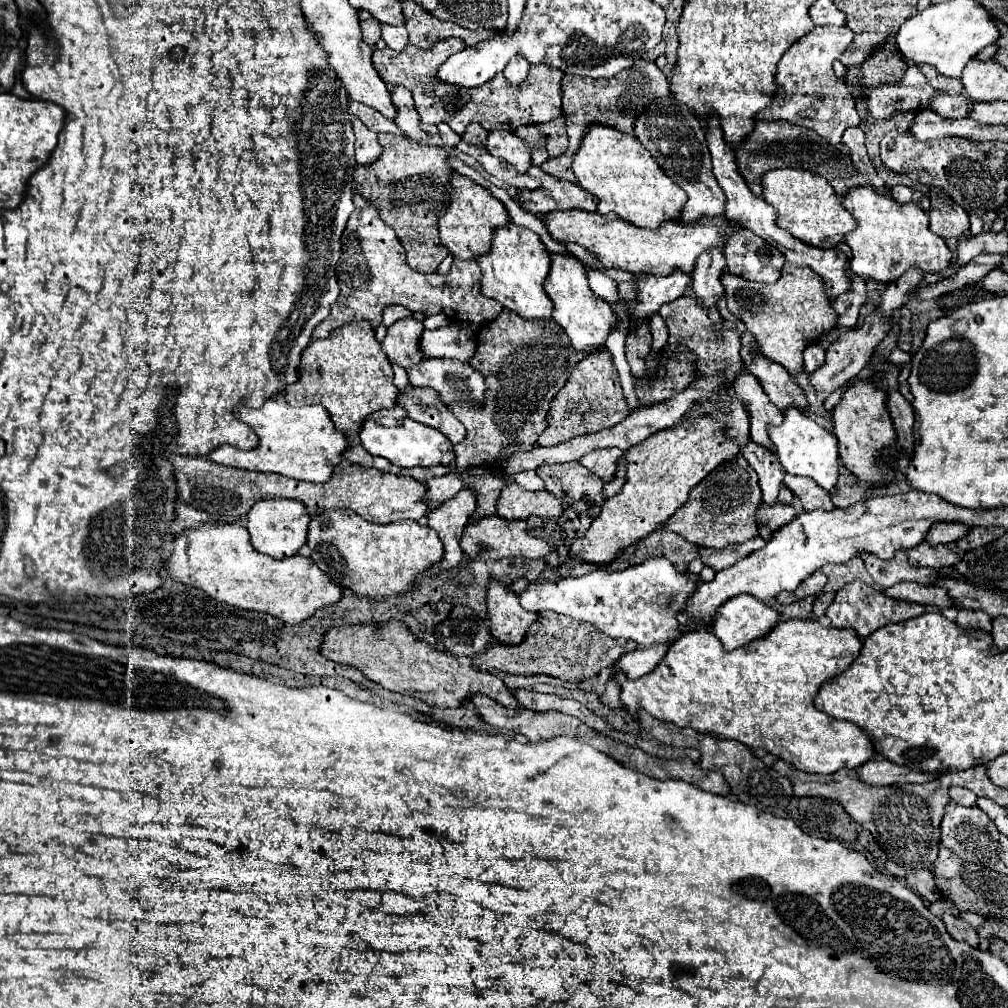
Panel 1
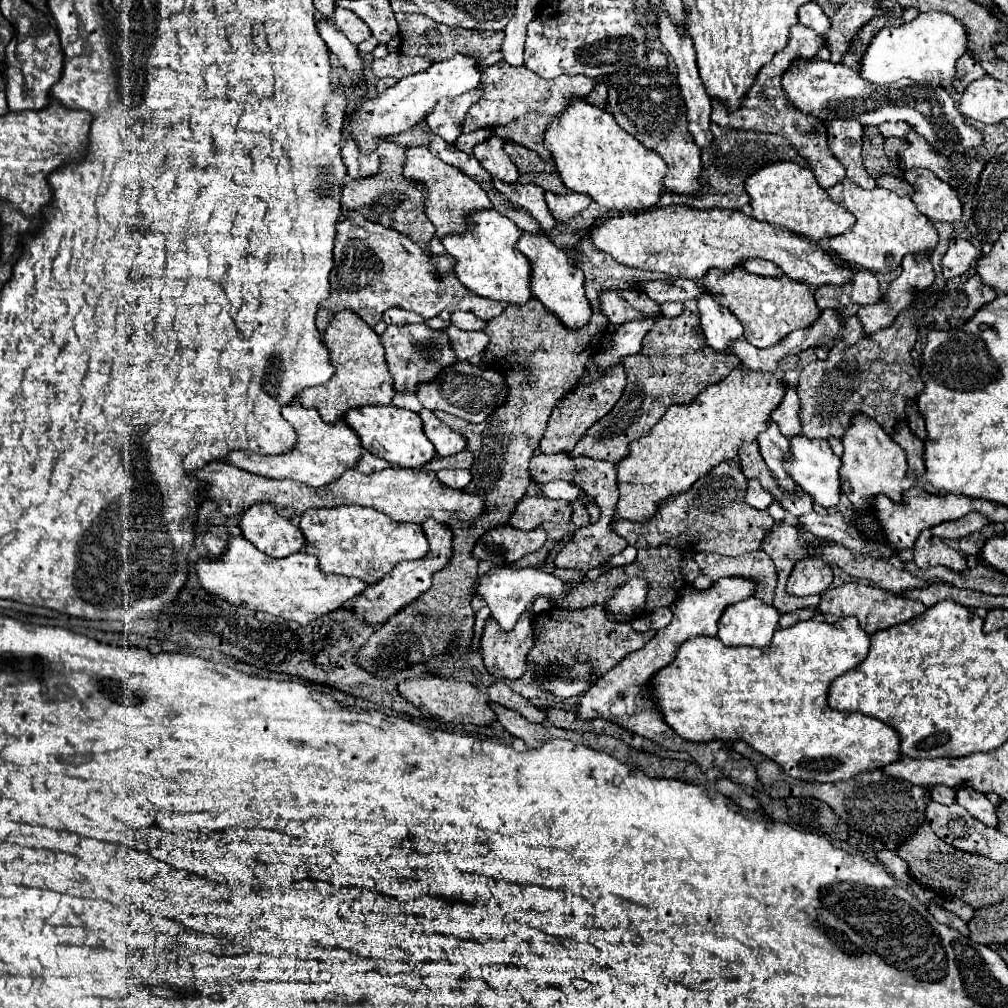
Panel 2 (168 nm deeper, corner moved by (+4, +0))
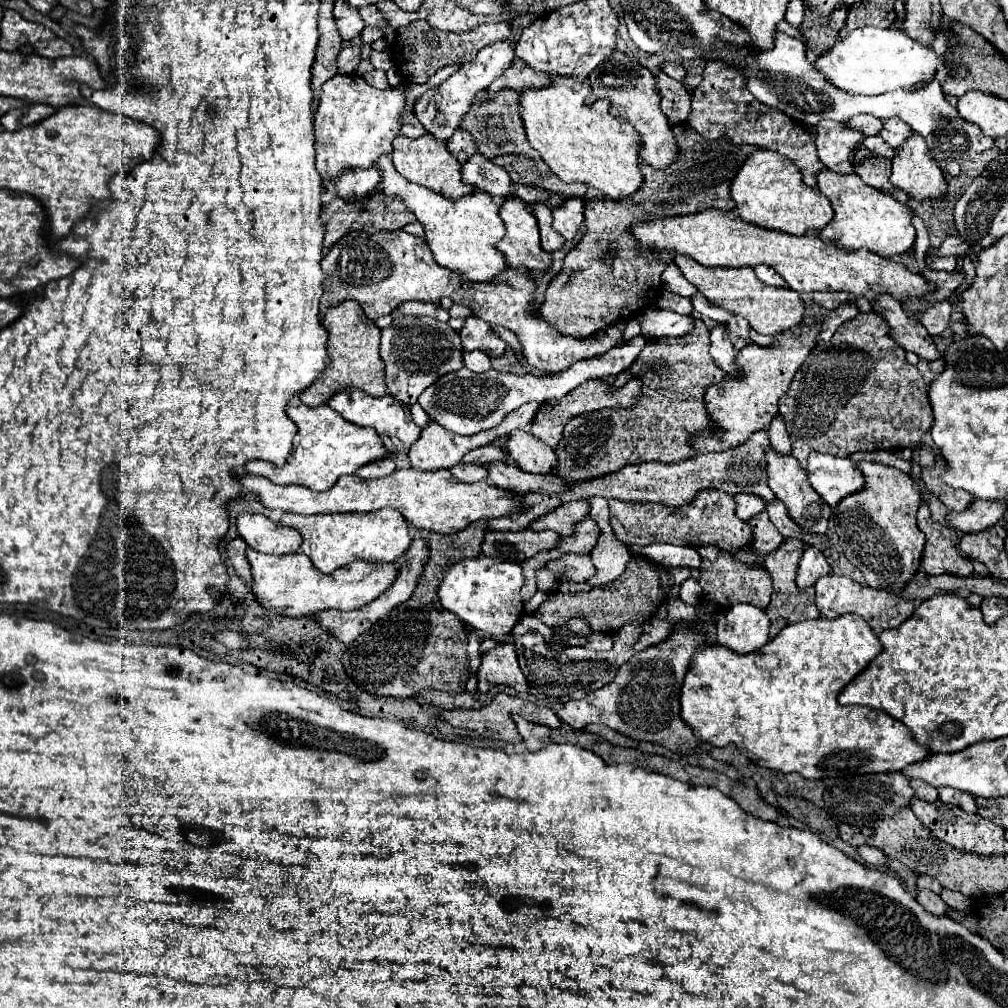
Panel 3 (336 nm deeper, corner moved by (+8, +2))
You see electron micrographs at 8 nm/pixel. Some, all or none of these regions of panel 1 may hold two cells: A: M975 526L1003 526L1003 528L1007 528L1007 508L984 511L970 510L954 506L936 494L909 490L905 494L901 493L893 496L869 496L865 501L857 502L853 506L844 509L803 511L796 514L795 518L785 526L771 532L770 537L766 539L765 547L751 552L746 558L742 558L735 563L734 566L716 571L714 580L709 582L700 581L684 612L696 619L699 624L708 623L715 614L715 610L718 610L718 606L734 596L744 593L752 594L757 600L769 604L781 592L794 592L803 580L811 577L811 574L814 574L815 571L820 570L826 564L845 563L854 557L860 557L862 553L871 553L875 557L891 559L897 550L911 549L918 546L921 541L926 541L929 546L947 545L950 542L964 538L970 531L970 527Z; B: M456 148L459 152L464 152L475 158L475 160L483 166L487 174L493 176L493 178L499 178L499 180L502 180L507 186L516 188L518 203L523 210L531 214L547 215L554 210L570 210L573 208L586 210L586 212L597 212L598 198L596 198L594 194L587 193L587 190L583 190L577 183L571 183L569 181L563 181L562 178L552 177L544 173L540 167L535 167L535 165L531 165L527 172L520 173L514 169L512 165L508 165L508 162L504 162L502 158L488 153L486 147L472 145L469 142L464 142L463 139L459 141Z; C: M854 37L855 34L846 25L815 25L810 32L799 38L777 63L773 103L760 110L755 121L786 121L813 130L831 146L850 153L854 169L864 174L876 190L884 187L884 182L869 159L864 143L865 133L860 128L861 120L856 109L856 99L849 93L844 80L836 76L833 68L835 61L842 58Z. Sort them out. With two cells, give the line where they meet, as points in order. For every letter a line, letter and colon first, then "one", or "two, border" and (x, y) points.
A: two, border (969, 527), (962, 522), (935, 522), (924, 533), (924, 540)
B: two, border (527, 172), (536, 176), (540, 180), (540, 185), (535, 189), (516, 189)
C: two, border (859, 127), (850, 126), (840, 137), (841, 144), (845, 149)

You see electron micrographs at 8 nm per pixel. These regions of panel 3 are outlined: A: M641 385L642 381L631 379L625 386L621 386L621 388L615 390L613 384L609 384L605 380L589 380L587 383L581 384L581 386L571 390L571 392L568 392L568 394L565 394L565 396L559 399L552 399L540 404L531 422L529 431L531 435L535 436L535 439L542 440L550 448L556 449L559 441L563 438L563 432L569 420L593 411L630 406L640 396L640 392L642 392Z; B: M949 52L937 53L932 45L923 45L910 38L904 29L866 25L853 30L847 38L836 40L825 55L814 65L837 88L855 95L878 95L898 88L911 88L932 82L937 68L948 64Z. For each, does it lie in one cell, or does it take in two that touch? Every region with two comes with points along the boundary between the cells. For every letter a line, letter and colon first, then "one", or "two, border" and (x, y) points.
A: one
B: one

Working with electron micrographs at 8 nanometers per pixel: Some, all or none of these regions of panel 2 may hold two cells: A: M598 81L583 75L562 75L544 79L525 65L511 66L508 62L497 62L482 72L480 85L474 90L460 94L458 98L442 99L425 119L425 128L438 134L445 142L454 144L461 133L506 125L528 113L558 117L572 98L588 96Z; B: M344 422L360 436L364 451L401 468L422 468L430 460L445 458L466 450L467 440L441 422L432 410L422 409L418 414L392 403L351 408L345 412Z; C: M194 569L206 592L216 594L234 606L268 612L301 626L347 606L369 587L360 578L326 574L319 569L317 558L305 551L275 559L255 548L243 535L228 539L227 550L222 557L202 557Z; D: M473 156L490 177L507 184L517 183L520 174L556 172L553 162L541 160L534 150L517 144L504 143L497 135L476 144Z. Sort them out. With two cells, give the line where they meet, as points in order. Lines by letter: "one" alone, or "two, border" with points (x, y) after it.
A: two, border (480, 85), (483, 86), (482, 93), (479, 99), (466, 112), (461, 125), (462, 132)
B: two, border (418, 415), (422, 421), (424, 433), (434, 448), (434, 458)
C: one
D: two, border (504, 143), (502, 148), (520, 173)

